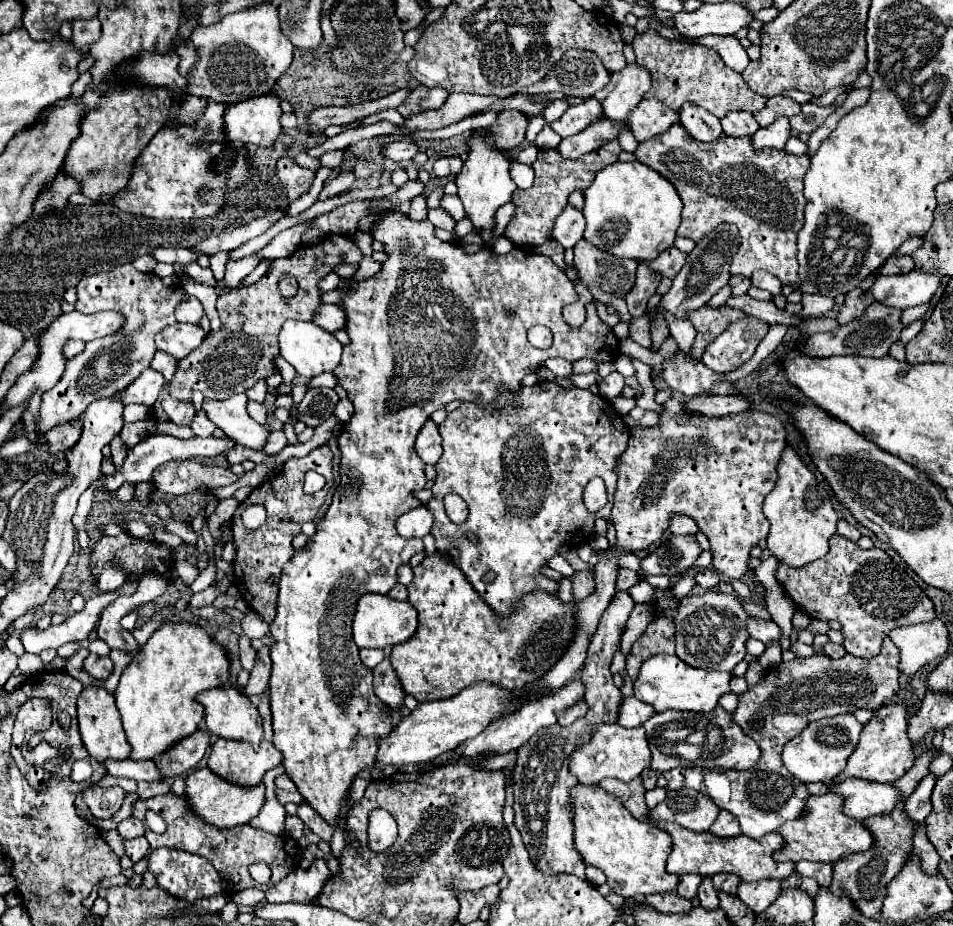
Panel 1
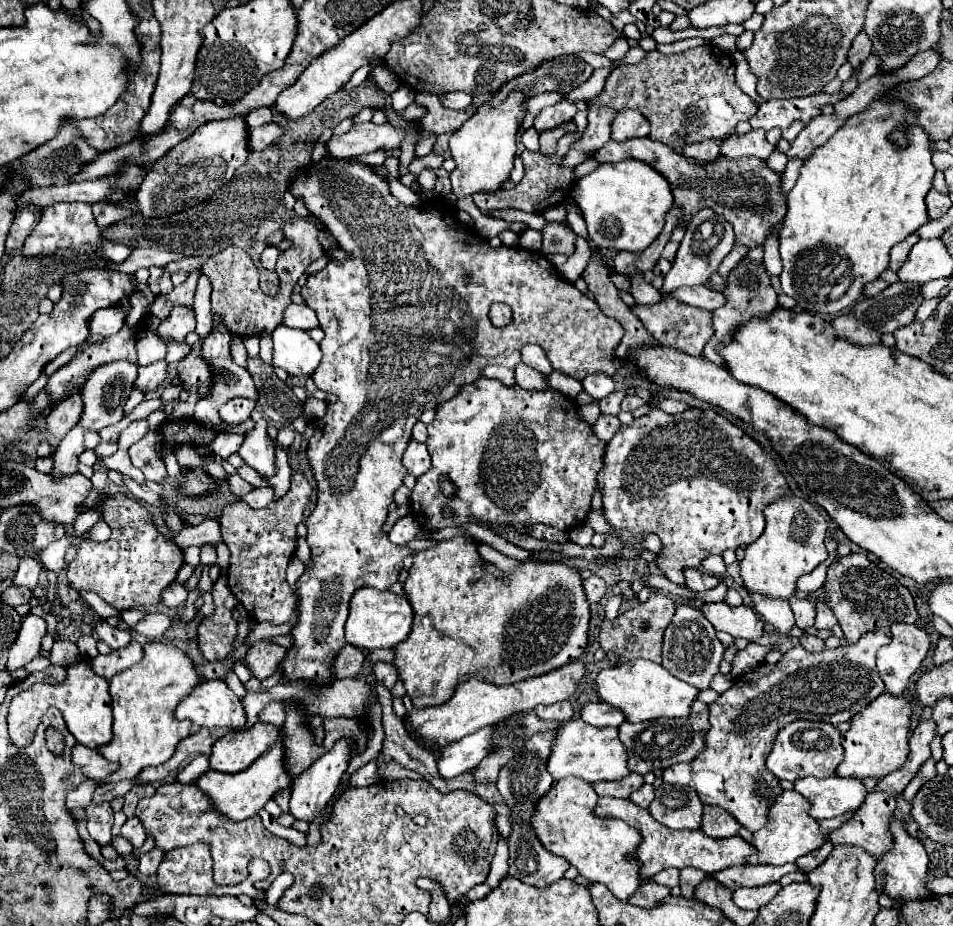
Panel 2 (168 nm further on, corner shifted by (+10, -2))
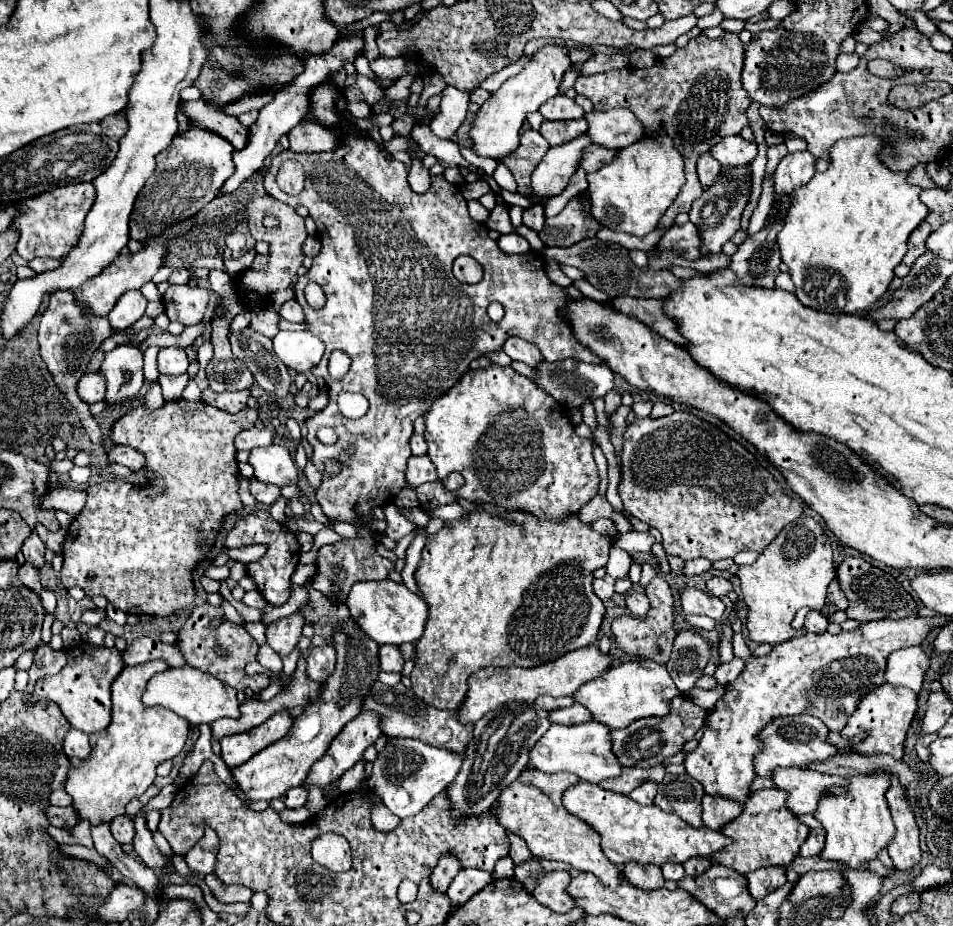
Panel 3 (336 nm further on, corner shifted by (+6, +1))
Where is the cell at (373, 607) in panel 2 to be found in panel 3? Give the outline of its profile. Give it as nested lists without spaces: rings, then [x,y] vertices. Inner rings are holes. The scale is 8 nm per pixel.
[[[392,580],[356,582],[348,594],[346,606],[350,610],[350,618],[354,618],[354,624],[378,646],[400,646],[406,642],[416,642],[422,636],[428,618],[426,602],[418,594],[410,592],[404,584]]]

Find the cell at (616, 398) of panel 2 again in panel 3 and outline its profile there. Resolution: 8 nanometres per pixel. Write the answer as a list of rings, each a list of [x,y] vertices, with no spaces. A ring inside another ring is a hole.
[[[616,390],[608,392],[608,394],[604,396],[604,400],[606,400],[606,416],[612,416],[612,414],[616,412],[616,408],[622,404],[622,396],[620,396]]]

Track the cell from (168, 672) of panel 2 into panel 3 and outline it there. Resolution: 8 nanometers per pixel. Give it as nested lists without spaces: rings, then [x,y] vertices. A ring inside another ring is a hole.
[[[152,660],[138,666],[124,666],[124,670],[112,682],[112,722],[106,730],[90,736],[92,754],[88,760],[72,758],[72,768],[66,780],[66,792],[74,798],[74,808],[80,818],[88,818],[92,824],[112,820],[124,814],[126,804],[138,798],[156,778],[156,766],[174,758],[186,744],[190,722],[172,714],[162,706],[146,708],[142,694],[148,680],[168,670],[164,660]]]

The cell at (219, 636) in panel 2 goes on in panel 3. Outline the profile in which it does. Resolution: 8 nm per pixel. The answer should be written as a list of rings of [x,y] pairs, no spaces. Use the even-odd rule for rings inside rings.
[[[196,606],[192,610],[192,614],[188,616],[186,624],[180,630],[180,640],[178,640],[178,648],[182,648],[182,654],[186,658],[186,662],[202,672],[208,672],[212,676],[216,676],[218,680],[234,686],[236,690],[246,690],[252,688],[254,692],[264,690],[270,680],[266,674],[254,674],[248,676],[244,672],[244,666],[252,660],[256,660],[256,652],[258,652],[258,642],[244,630],[244,626],[228,622],[224,618],[224,614],[220,612],[220,608],[208,608],[204,610],[202,606]]]

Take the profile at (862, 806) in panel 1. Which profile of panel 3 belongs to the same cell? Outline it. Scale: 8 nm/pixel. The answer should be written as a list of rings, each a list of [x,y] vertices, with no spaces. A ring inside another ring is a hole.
[[[782,768],[774,774],[774,784],[780,790],[788,792],[786,806],[794,814],[814,814],[818,802],[830,794],[832,786],[848,786],[850,782],[844,776],[830,776],[816,770],[798,770],[798,768]]]

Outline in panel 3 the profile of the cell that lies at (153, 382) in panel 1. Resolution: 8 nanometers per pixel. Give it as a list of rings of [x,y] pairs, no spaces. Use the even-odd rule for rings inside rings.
[[[164,348],[158,352],[158,370],[166,376],[180,376],[188,370],[188,356],[178,348]]]

